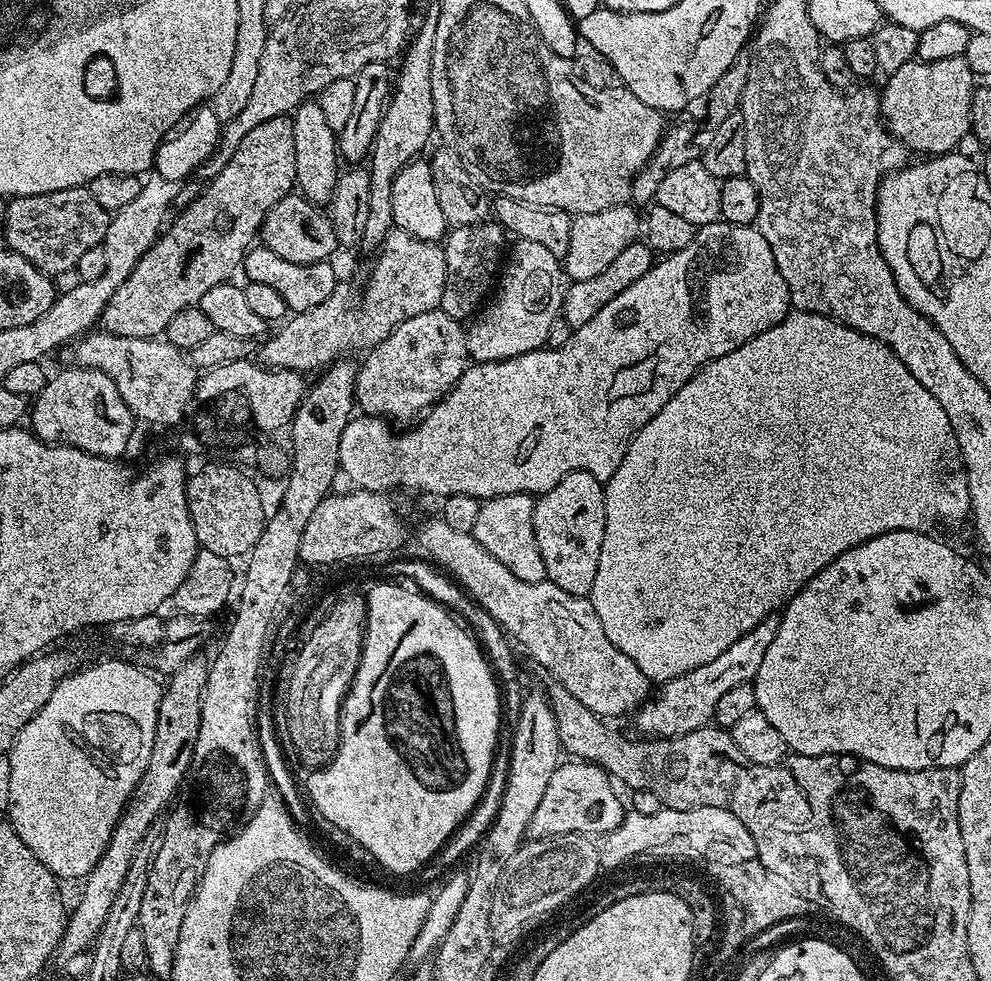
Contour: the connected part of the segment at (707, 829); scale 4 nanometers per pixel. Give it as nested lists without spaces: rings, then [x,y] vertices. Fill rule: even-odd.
[[[702,806],[694,810],[674,810],[661,807],[658,814],[638,814],[629,811],[616,829],[601,835],[598,840],[600,850],[600,867],[604,870],[620,870],[627,860],[635,856],[644,856],[649,852],[652,856],[677,856],[680,860],[705,860],[708,866],[738,866],[738,862],[750,862],[757,859],[754,838],[750,838],[750,830],[730,814],[730,810],[722,810],[718,806]]]

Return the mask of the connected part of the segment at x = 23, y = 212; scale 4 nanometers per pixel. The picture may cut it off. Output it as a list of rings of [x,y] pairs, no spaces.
[[[87,187],[54,190],[46,194],[13,196],[8,200],[6,222],[2,226],[3,243],[12,252],[22,254],[40,272],[55,278],[64,271],[75,269],[78,258],[86,250],[103,245],[110,214],[98,202]]]

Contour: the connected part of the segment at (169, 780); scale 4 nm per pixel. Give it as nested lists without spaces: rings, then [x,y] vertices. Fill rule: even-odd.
[[[200,654],[191,656],[177,672],[171,673],[169,680],[172,681],[163,689],[148,765],[144,772],[139,773],[137,780],[140,781],[135,781],[132,799],[125,804],[124,813],[118,818],[110,834],[110,842],[102,858],[98,858],[96,865],[83,877],[84,889],[81,890],[76,905],[73,908],[71,905],[67,913],[64,932],[56,947],[57,961],[67,962],[75,956],[83,956],[96,943],[102,930],[102,922],[106,922],[106,914],[110,914],[110,906],[126,878],[126,870],[130,870],[130,862],[133,861],[142,838],[161,819],[165,808],[173,801],[193,767],[192,751],[200,729],[200,703],[204,697],[209,666],[209,661],[202,657]]]

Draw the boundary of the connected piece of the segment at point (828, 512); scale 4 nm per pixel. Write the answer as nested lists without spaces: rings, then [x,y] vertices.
[[[792,310],[782,318],[782,322],[778,322],[778,326],[750,338],[750,342],[738,346],[738,350],[730,350],[730,354],[722,354],[722,358],[714,358],[693,374],[690,382],[686,382],[686,386],[682,386],[682,390],[678,390],[678,394],[674,394],[674,398],[670,398],[670,402],[666,402],[666,406],[662,406],[662,410],[654,414],[654,418],[650,418],[650,422],[646,422],[646,426],[642,426],[640,433],[632,439],[626,450],[626,458],[622,458],[622,466],[618,466],[618,470],[614,470],[614,474],[604,484],[604,501],[606,502],[606,530],[602,538],[602,554],[598,554],[598,574],[594,574],[594,586],[590,599],[598,614],[598,622],[602,622],[602,630],[606,630],[606,638],[610,638],[610,642],[614,642],[614,646],[618,646],[618,650],[622,650],[622,654],[626,654],[626,658],[630,658],[630,662],[634,662],[634,666],[638,666],[638,670],[646,674],[649,682],[663,682],[670,678],[678,678],[698,666],[706,666],[706,662],[718,658],[722,650],[734,646],[734,642],[738,642],[742,634],[754,630],[754,626],[758,626],[762,618],[773,615],[777,609],[787,604],[801,588],[806,586],[806,582],[810,582],[810,578],[814,578],[823,568],[830,566],[830,562],[837,560],[846,550],[870,538],[878,538],[878,534],[886,534],[894,530],[922,532],[932,530],[936,523],[940,524],[943,520],[960,520],[963,516],[965,519],[969,515],[970,490],[966,486],[964,465],[960,463],[960,457],[956,451],[956,439],[952,433],[950,418],[946,418],[946,410],[938,406],[938,398],[934,398],[934,394],[930,394],[930,390],[926,390],[926,386],[922,386],[922,382],[918,382],[918,378],[914,378],[914,374],[906,370],[904,363],[881,340],[863,336],[861,332],[856,332],[837,320],[831,320],[829,316]]]

